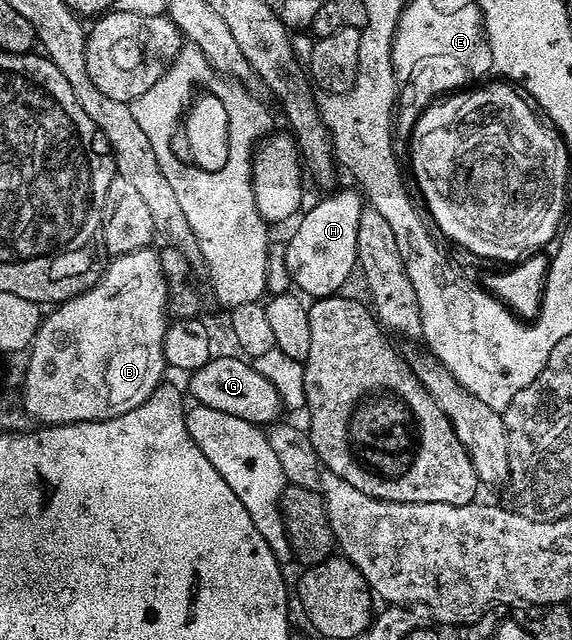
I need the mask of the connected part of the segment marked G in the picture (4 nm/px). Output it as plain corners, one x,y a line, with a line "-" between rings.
218,356
203,367
196,368
190,375
190,397
192,394
200,406
217,408
217,412
229,412
229,416
241,416
241,420
256,424
274,423
280,417
279,410
281,411
277,388
273,388
273,384
269,384
269,380
265,380
265,376
261,376
261,372
257,372
250,361
239,358

